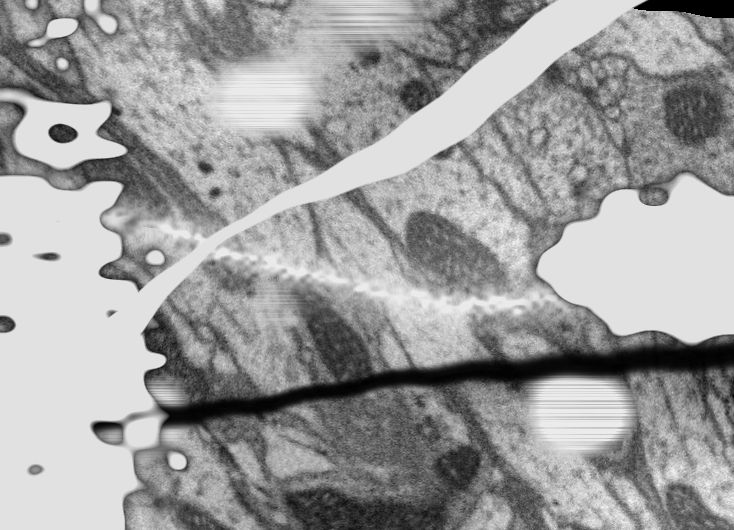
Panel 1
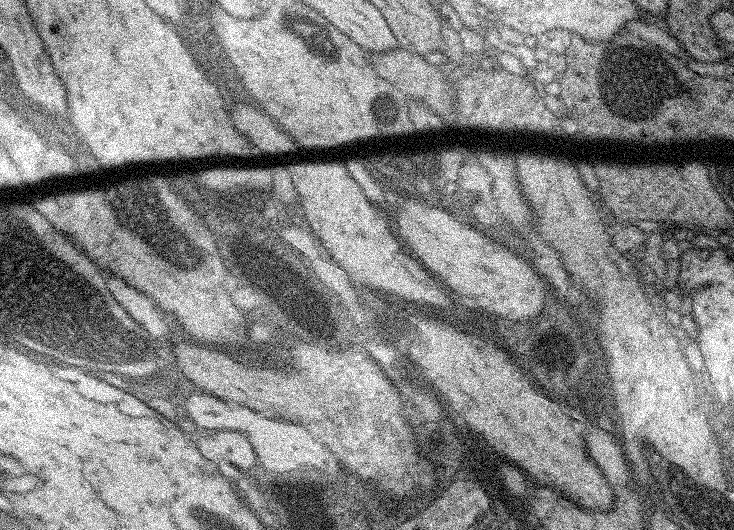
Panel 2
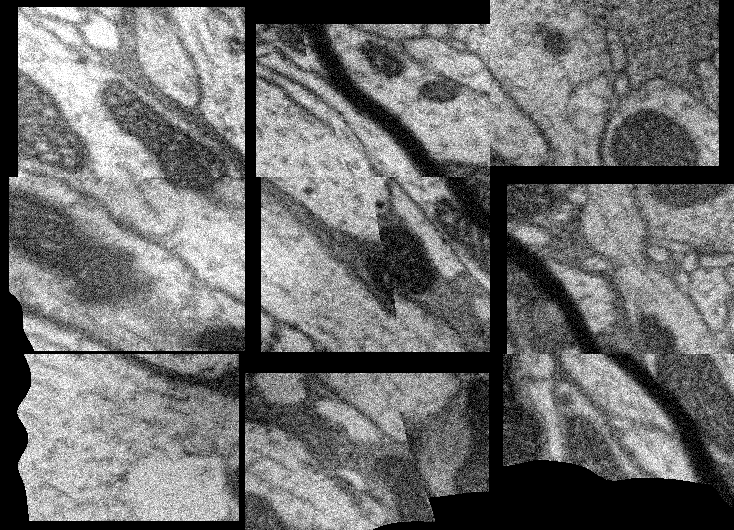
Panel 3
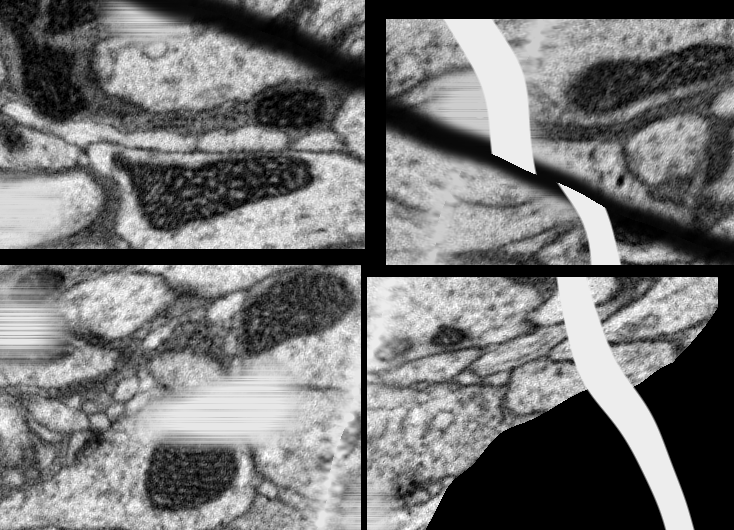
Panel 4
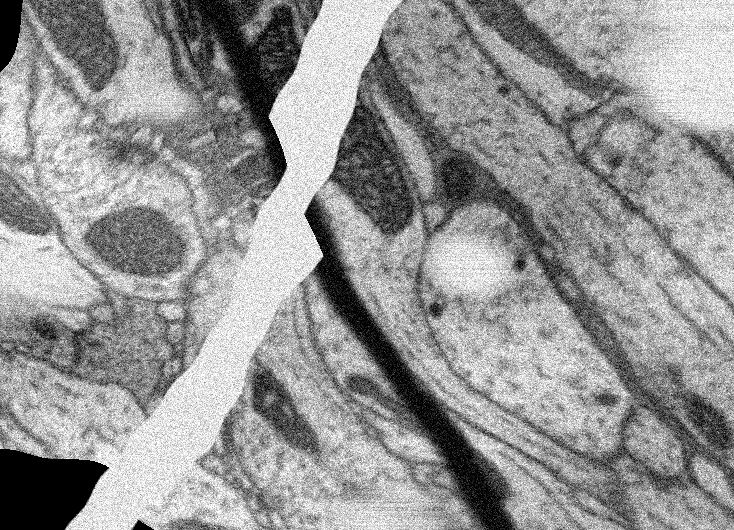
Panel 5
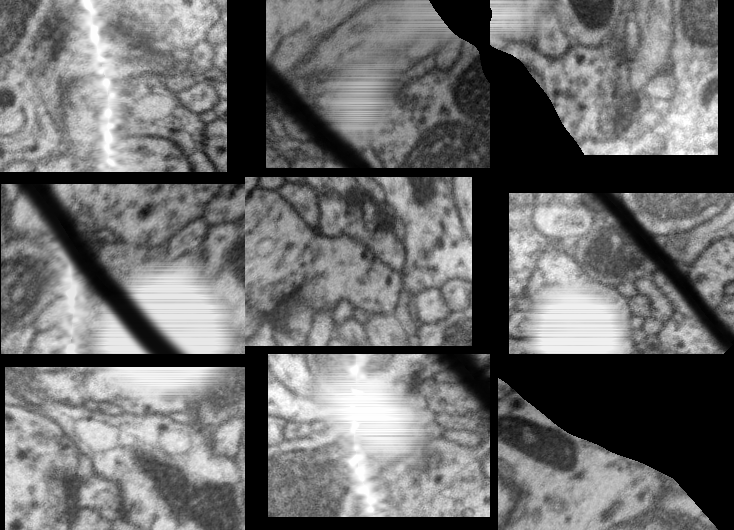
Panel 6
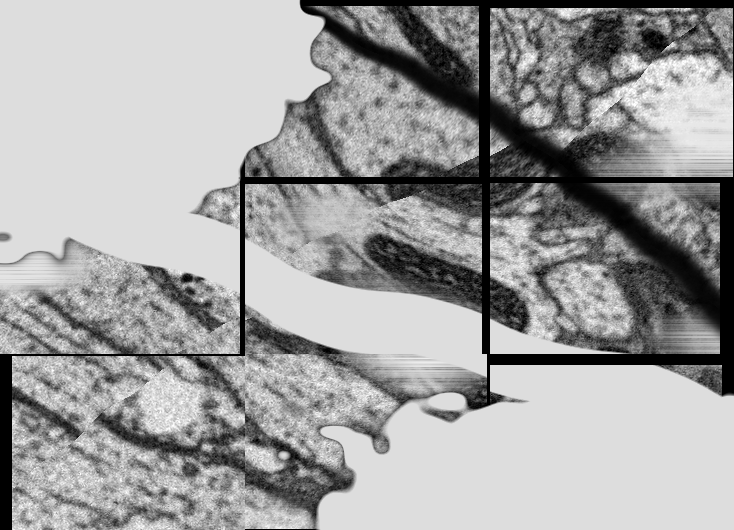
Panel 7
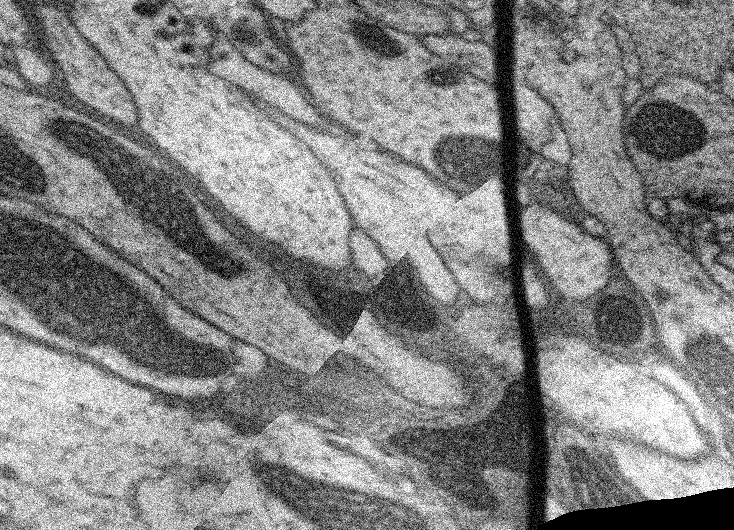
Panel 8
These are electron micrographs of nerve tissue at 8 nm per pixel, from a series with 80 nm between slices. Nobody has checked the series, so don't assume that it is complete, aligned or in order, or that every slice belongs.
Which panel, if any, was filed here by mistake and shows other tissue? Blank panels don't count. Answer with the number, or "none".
6

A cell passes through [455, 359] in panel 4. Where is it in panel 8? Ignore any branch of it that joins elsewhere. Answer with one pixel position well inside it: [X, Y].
[475, 58]

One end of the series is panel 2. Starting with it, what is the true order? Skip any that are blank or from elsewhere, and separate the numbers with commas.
2, 1, 8, 3, 4, 5, 7

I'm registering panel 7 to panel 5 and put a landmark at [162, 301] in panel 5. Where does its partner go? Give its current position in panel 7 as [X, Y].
[547, 130]

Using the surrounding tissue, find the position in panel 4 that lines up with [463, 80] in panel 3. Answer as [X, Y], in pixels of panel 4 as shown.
[391, 369]

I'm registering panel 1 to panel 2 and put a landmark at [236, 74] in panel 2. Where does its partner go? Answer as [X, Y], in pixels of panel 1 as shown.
[250, 52]

